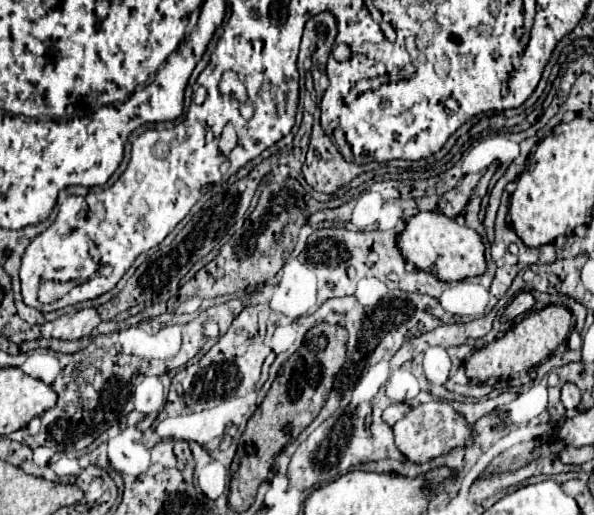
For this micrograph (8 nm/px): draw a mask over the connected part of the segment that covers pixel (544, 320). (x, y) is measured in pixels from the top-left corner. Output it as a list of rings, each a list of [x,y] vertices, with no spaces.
[[[552,304],[542,308],[536,314],[526,316],[518,324],[514,324],[500,340],[494,340],[482,350],[476,350],[470,360],[464,364],[466,376],[476,382],[486,382],[490,378],[511,378],[518,376],[520,372],[526,372],[530,368],[536,368],[542,364],[566,338],[566,334],[572,328],[572,314],[562,304]]]

